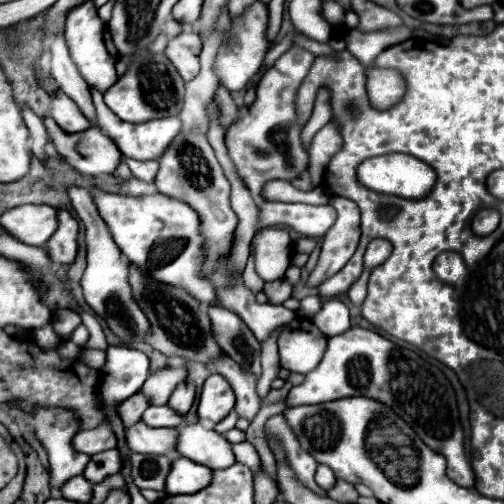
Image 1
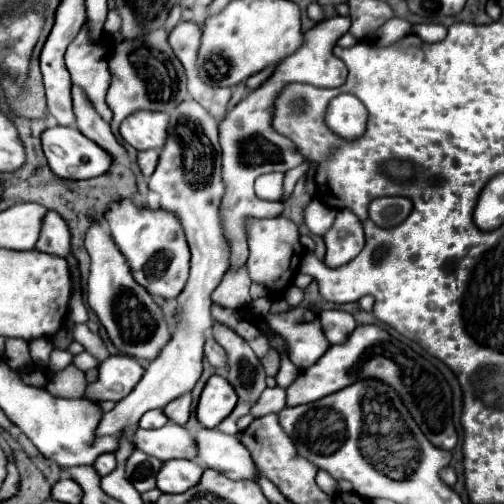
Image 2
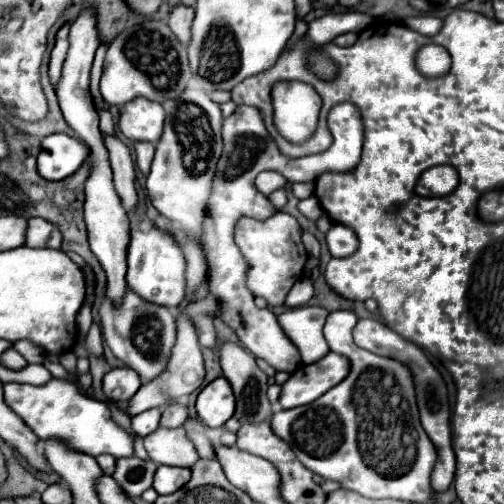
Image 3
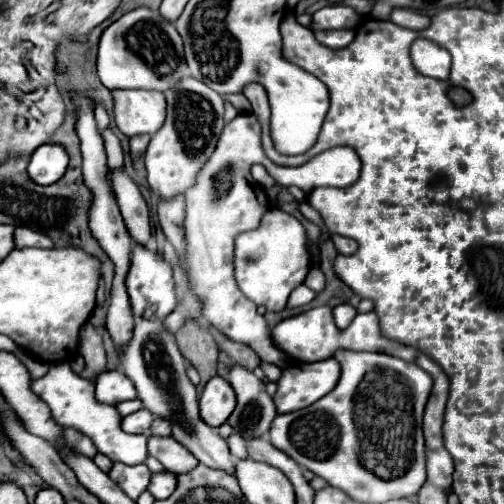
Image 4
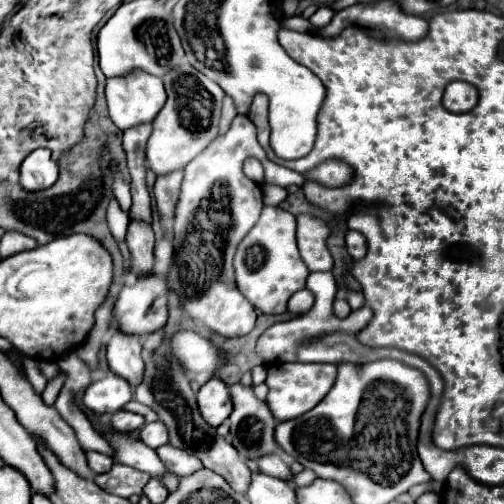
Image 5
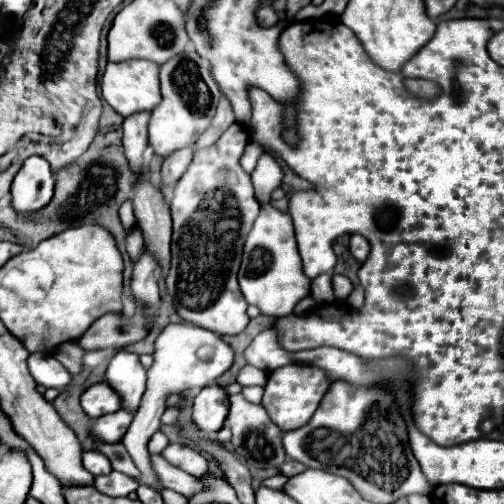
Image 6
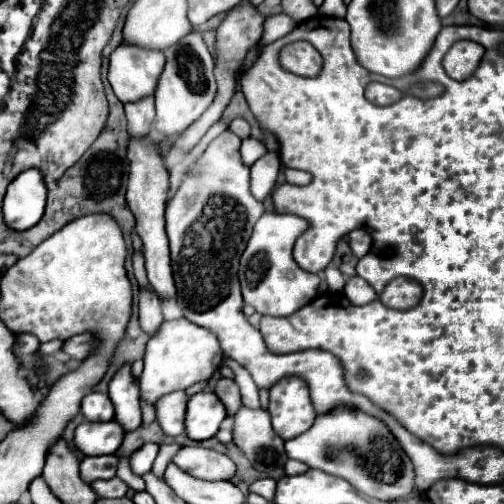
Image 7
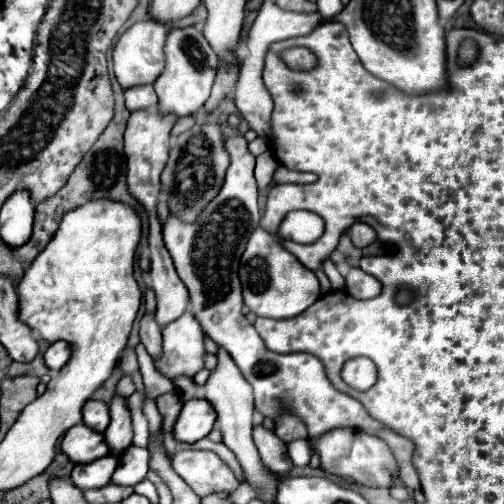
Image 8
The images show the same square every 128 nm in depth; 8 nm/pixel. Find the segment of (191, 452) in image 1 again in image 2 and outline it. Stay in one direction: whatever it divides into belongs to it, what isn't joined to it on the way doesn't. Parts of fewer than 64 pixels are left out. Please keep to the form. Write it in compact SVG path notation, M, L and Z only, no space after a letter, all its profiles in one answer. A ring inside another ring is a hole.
M202 428L196 434L196 446L200 464L214 468L232 480L256 478L256 464L236 436L222 434L218 428Z

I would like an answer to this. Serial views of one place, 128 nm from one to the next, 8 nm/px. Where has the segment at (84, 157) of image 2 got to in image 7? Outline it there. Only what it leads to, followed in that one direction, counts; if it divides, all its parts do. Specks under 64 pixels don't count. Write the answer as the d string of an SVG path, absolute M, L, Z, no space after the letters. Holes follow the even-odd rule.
M28 168L20 172L8 186L4 198L4 220L10 228L28 230L32 228L44 214L48 198L48 188L44 184L44 176L38 168Z

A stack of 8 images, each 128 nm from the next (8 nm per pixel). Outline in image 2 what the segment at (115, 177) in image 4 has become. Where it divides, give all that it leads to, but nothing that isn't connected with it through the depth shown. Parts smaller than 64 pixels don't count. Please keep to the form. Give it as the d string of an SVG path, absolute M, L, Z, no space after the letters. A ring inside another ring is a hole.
M72 84L72 100L74 100L76 128L84 132L84 136L88 136L90 140L96 140L96 144L100 144L102 148L108 148L108 152L112 152L114 158L126 154L126 150L116 142L110 124L102 120L102 116L94 110L90 100L82 92L82 88L76 84Z

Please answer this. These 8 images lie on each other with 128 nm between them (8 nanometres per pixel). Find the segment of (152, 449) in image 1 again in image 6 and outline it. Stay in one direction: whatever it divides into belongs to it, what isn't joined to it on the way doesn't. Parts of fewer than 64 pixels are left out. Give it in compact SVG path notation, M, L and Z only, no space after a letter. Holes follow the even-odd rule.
M168 444L162 452L162 456L176 468L200 478L208 472L208 460L196 452L194 448L190 446L184 446L184 444Z

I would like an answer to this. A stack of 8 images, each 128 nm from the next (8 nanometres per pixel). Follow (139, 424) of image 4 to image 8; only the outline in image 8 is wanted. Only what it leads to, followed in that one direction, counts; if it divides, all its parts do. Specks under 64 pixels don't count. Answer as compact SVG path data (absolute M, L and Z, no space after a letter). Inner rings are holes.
M76 424L66 432L66 436L62 440L62 450L76 464L94 462L110 452L104 434L94 432L86 424Z

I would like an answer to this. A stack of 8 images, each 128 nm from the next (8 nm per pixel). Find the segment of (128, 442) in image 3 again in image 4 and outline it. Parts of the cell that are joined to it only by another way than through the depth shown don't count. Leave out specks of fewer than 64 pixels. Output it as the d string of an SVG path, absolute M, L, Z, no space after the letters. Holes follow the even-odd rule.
M60 362L60 364L52 364L48 374L32 380L30 390L48 404L50 414L54 418L54 422L62 428L74 428L78 432L82 432L84 436L88 436L94 446L98 448L100 454L106 454L112 462L122 462L122 464L142 464L148 456L148 436L140 436L140 434L126 434L120 428L122 416L118 414L118 410L114 406L102 404L94 398L94 384L84 380L82 376L78 376L68 362ZM60 398L74 398L74 400L60 400Z

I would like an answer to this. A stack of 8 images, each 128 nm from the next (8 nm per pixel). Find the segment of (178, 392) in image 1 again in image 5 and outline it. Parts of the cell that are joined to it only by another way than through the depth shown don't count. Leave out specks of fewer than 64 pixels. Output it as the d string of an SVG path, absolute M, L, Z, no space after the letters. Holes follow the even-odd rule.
M148 422L142 430L140 430L140 438L144 440L146 446L150 448L158 448L162 444L168 444L168 432L164 428L164 424L156 422Z

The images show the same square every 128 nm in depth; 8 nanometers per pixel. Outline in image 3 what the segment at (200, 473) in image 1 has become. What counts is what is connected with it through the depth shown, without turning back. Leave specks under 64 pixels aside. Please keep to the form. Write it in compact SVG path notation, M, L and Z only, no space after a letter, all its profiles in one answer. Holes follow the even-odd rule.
M158 466L156 476L154 476L154 490L158 494L172 494L190 480L190 474L192 474L190 468Z

